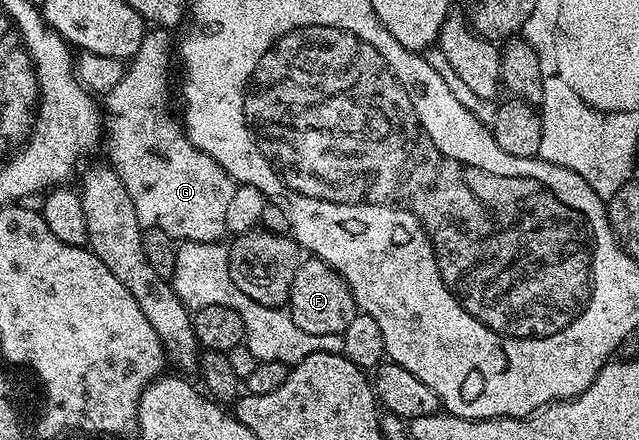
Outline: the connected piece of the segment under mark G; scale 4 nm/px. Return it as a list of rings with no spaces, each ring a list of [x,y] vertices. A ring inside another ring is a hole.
[[[152,27],[147,30],[142,39],[142,47],[138,47],[138,51],[127,62],[124,75],[114,88],[102,97],[102,120],[106,130],[106,149],[108,145],[108,157],[116,174],[122,179],[122,183],[126,187],[126,191],[130,191],[130,199],[134,199],[134,211],[138,215],[141,226],[144,229],[161,229],[166,231],[166,235],[176,238],[177,242],[183,241],[213,241],[219,242],[222,235],[228,233],[226,227],[226,210],[230,208],[230,199],[234,199],[234,191],[237,182],[233,181],[232,176],[222,167],[218,167],[218,163],[214,163],[214,159],[210,155],[206,155],[198,147],[194,147],[194,143],[190,143],[190,139],[184,134],[183,124],[179,120],[176,121],[168,114],[168,33],[169,30],[164,27]]]

